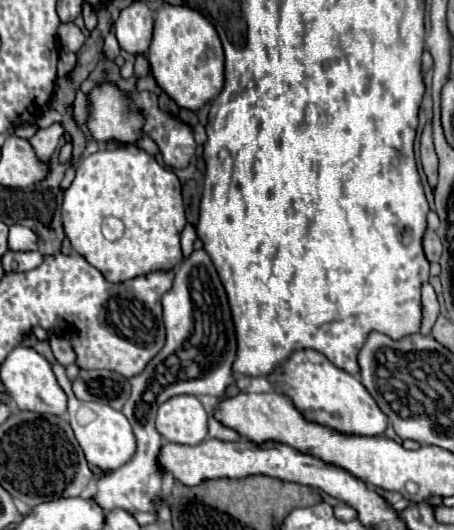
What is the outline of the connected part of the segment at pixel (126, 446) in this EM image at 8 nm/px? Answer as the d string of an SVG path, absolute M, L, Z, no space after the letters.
M54 363L52 365L60 385L64 385L64 391L68 393L68 415L70 415L70 425L74 429L74 435L80 443L80 447L84 449L84 455L88 457L88 463L90 465L96 465L100 467L102 471L114 471L118 469L120 465L124 465L126 461L130 461L132 453L136 451L136 437L134 437L134 431L128 423L128 419L124 417L122 411L118 409L112 409L110 405L102 405L102 403L86 403L86 401L80 401L72 395L72 389L70 389L70 381L66 379L66 371L60 363Z

